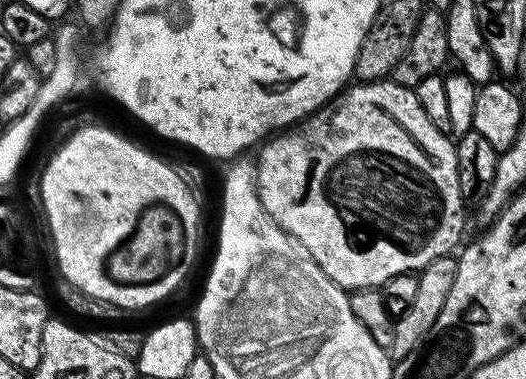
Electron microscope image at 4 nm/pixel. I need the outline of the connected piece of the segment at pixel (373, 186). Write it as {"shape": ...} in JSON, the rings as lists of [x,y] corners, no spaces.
{"shape":[[[388,81],[383,87],[374,82],[343,88],[308,118],[273,134],[259,148],[260,156],[254,159],[256,195],[268,216],[283,231],[302,241],[310,257],[318,261],[322,273],[349,293],[380,289],[390,277],[419,273],[430,261],[452,255],[461,246],[460,238],[464,235],[466,200],[462,193],[456,195],[456,183],[448,183],[432,167],[413,137],[385,109],[370,101],[371,94],[381,91],[398,94],[398,87]]]}

